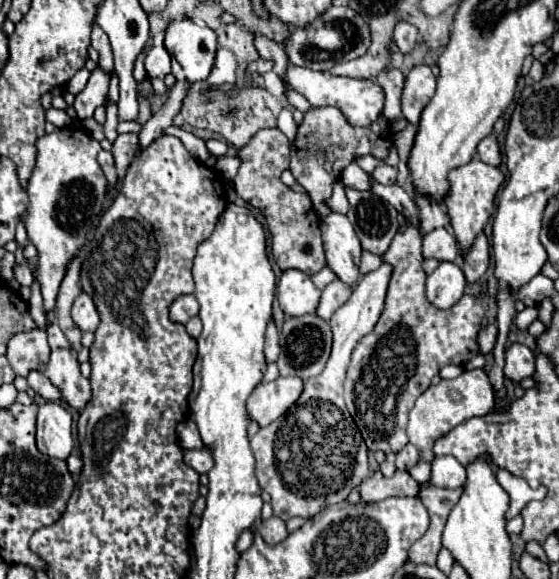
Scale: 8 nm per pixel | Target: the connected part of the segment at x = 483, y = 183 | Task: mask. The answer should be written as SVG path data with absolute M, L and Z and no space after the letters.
M471 160L455 170L449 172L449 192L445 196L445 206L451 218L451 228L457 238L457 244L461 246L461 252L467 254L477 238L477 234L483 230L491 214L495 212L495 194L499 186L503 184L505 176L501 174L499 168L491 168L489 164L483 164L481 160Z

